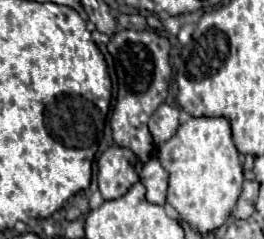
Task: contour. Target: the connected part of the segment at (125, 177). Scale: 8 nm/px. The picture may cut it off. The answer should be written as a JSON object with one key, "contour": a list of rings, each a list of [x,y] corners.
{"contour":[[[110,146],[100,158],[98,158],[98,186],[100,186],[100,194],[104,200],[116,200],[120,196],[124,196],[128,192],[128,188],[132,184],[139,181],[138,170],[136,170],[137,157],[128,148],[120,148],[120,146]]]}

